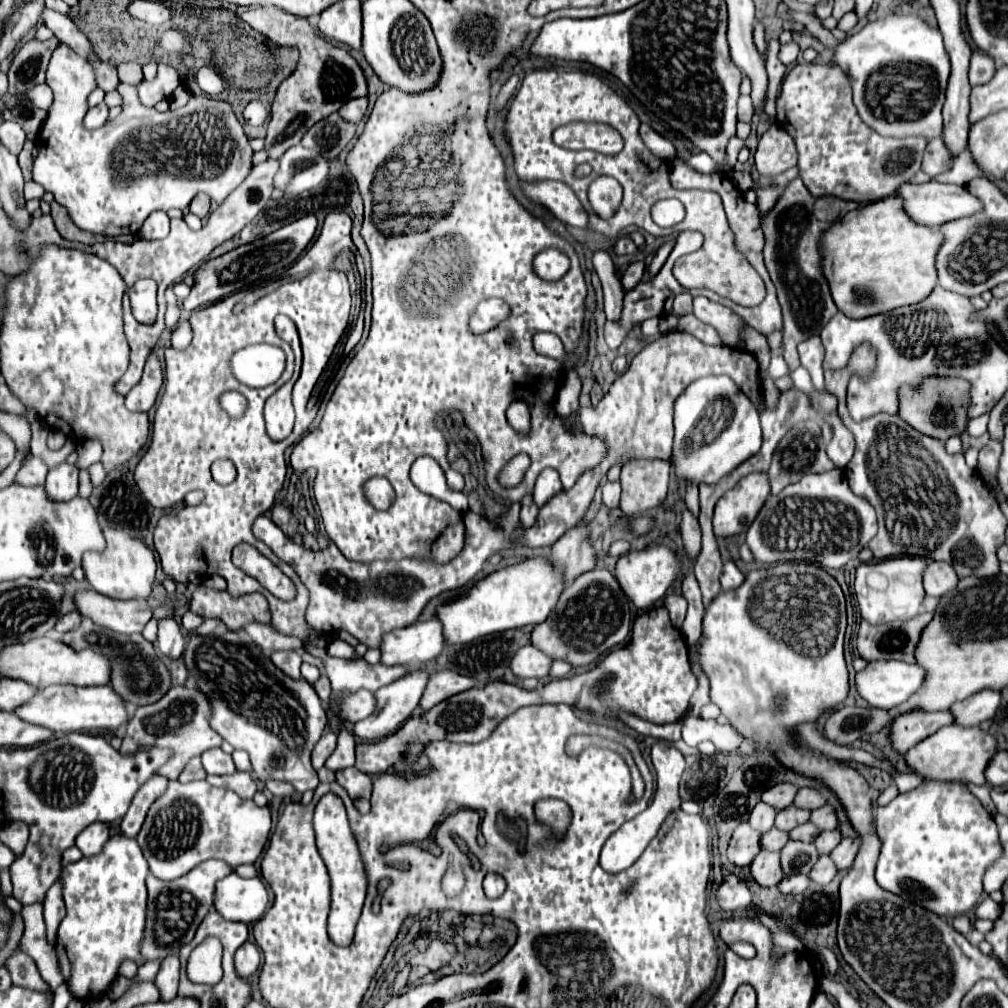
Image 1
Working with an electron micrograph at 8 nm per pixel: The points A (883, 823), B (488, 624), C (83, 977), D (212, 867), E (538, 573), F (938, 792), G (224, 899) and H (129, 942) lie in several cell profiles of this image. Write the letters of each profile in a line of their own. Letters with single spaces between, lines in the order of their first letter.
A F
B E
C H
D
G

